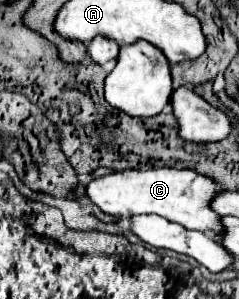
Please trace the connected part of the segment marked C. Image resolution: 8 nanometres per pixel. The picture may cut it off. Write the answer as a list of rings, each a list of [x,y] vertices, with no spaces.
[[[162,167],[148,171],[142,169],[112,171],[102,177],[94,177],[84,187],[86,197],[108,215],[130,217],[140,213],[154,213],[186,229],[198,229],[206,233],[220,233],[220,223],[218,223],[220,215],[216,215],[208,207],[208,201],[218,191],[222,191],[222,187],[216,185],[212,179],[198,175],[190,169],[176,169],[176,167]]]

